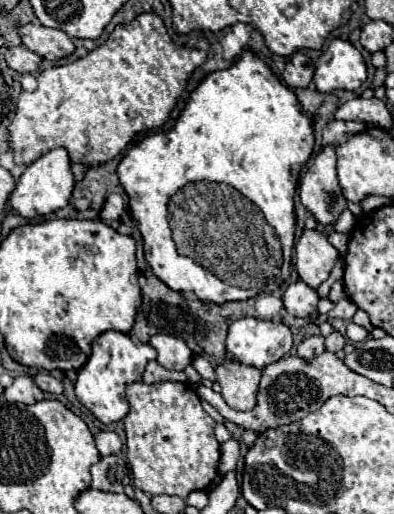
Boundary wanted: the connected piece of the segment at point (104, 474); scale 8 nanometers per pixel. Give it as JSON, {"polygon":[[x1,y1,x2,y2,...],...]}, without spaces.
{"polygon":[[120,455,100,457,98,463,92,465,92,489,122,493,124,483,128,479,126,461]]}

